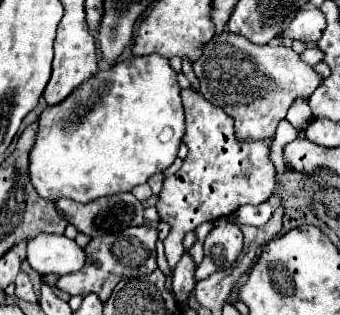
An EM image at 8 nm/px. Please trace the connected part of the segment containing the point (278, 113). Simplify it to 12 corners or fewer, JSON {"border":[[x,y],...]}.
{"border":[[232,32],[192,66],[238,140],[274,138],[322,82],[282,44]]}

